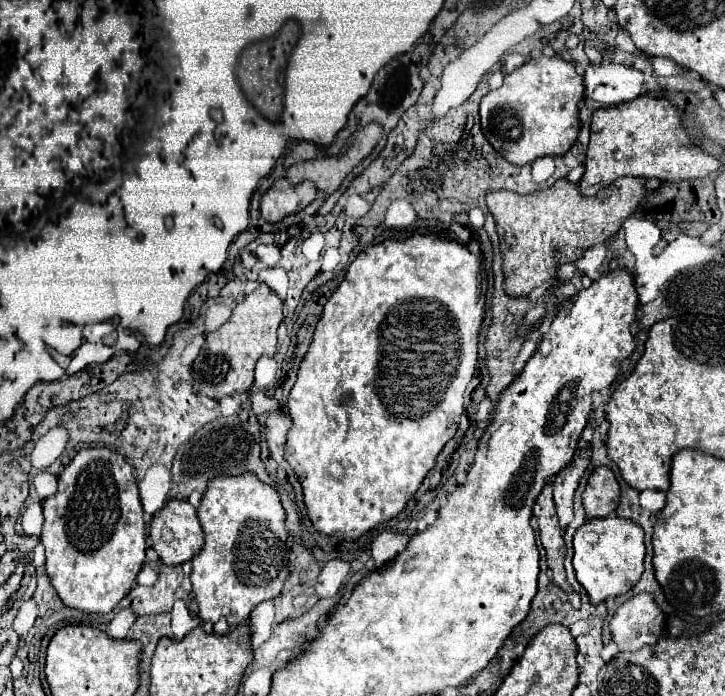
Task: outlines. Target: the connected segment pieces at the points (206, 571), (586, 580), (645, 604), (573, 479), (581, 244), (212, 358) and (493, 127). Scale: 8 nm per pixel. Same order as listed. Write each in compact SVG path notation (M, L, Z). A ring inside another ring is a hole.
M243 473L237 477L217 477L209 483L197 515L205 531L205 545L193 557L191 571L193 595L199 605L199 619L217 623L221 617L225 617L229 625L239 625L249 617L255 605L267 599L275 599L281 593L281 587L289 573L285 561L289 535L285 531L285 511L281 507L279 495L273 487L259 481L253 473Z
M599 517L587 519L573 537L573 567L577 581L585 587L591 603L601 603L607 597L617 597L627 593L643 573L645 545L643 529L639 523L621 517Z
M639 593L619 605L609 627L621 651L637 651L665 635L665 615L651 593Z
M581 439L575 451L573 461L561 469L555 479L553 479L553 487L555 487L555 505L557 505L557 515L559 515L559 525L565 529L571 519L573 519L573 493L579 485L579 479L583 477L587 465L591 461L591 445Z
M619 177L615 183L605 187L595 197L583 197L579 193L579 187L569 183L567 179L559 179L553 187L545 191L537 191L531 195L517 195L511 191L491 191L487 193L487 209L495 217L499 243L501 243L501 255L503 255L503 289L509 297L529 297L529 293L535 287L541 287L545 281L553 279L557 273L557 263L573 263L579 259L587 249L591 249L597 243L607 241L611 235L615 235L623 221L635 211L639 201L645 197L645 179L641 177ZM561 249L563 255L555 255L553 251Z
M259 283L255 291L245 295L245 299L235 305L231 319L215 333L207 335L207 341L193 363L193 377L199 383L199 391L211 399L247 393L253 385L253 371L259 357L273 357L277 351L277 327L281 321L281 299L265 283Z
M541 55L537 59L525 61L519 69L505 75L505 81L499 89L489 91L479 107L483 133L491 139L493 147L513 165L527 165L533 159L551 155L563 155L571 149L579 135L579 103L583 99L583 79L577 75L575 65L559 55Z

